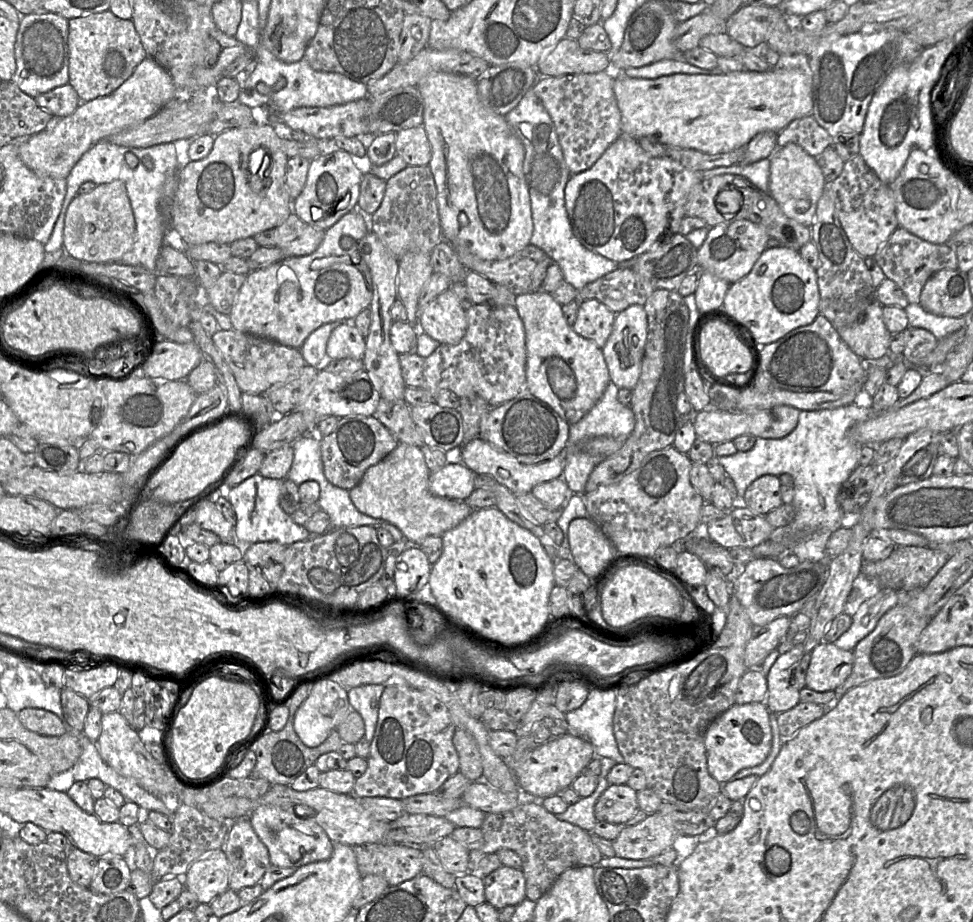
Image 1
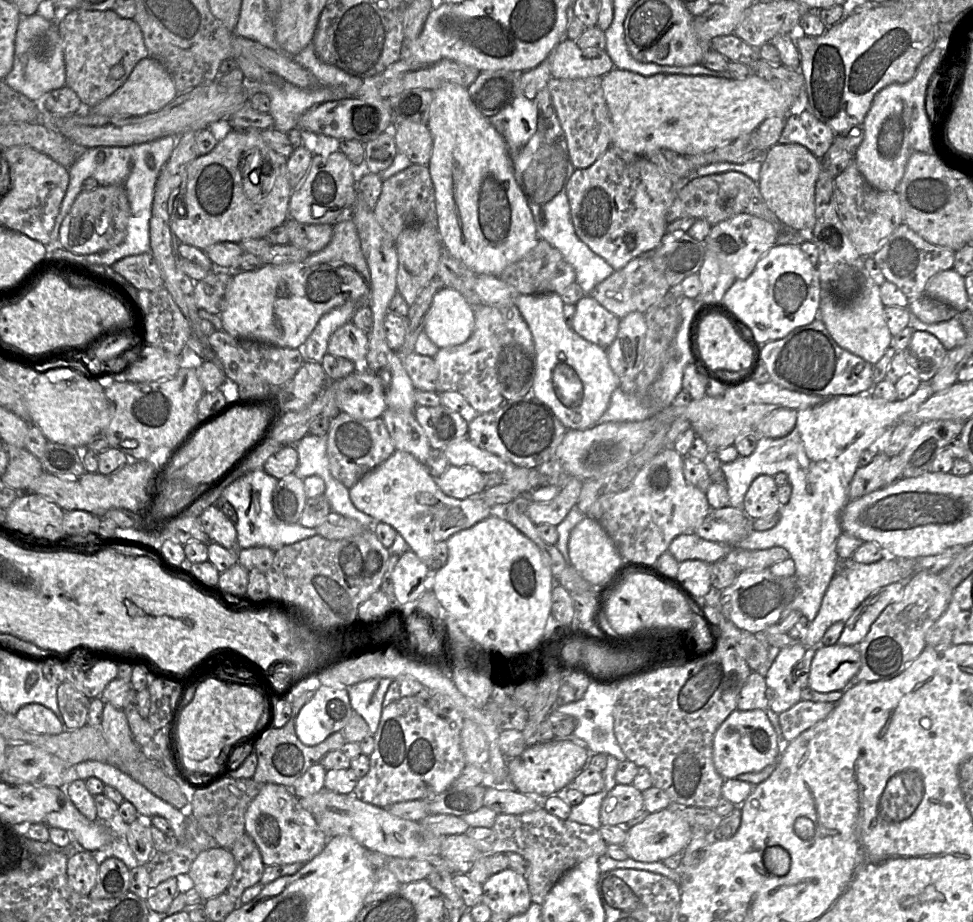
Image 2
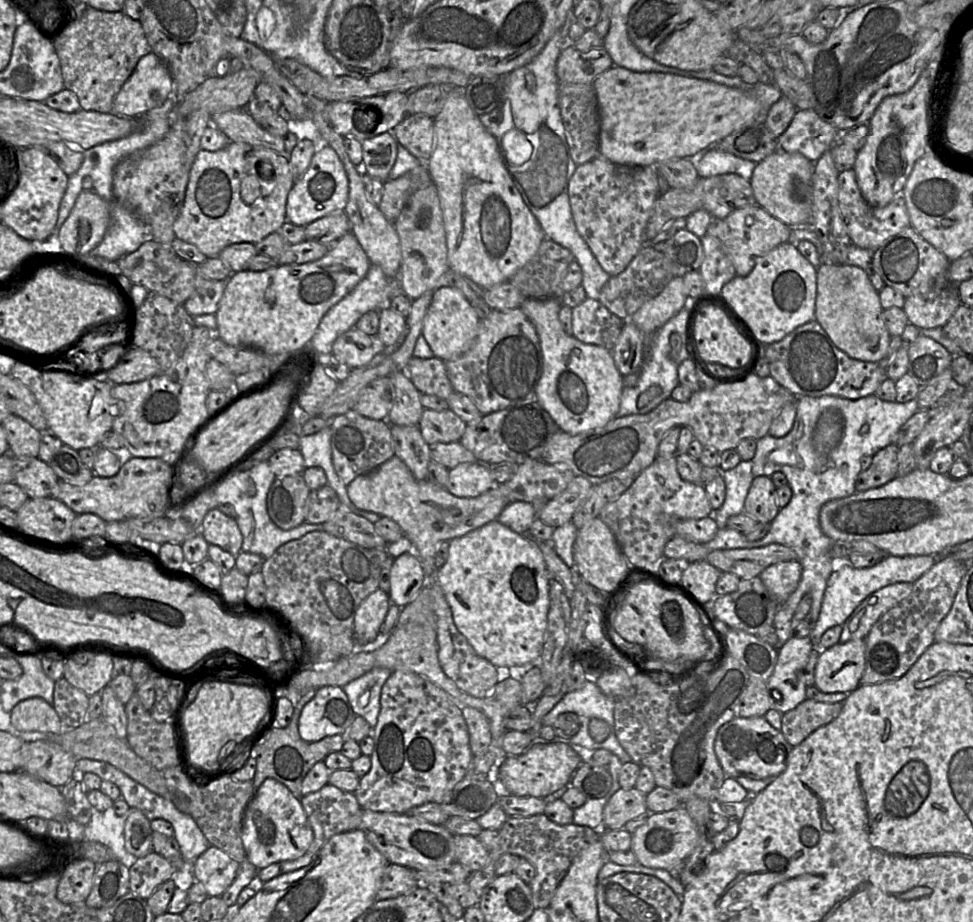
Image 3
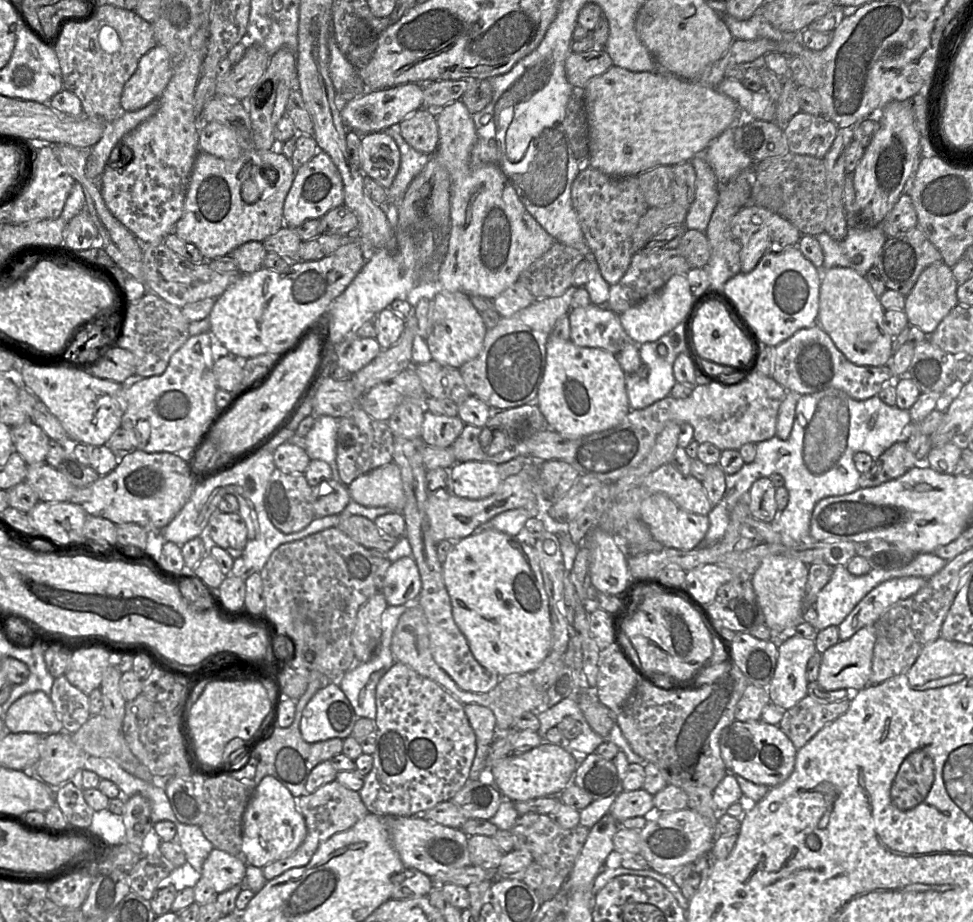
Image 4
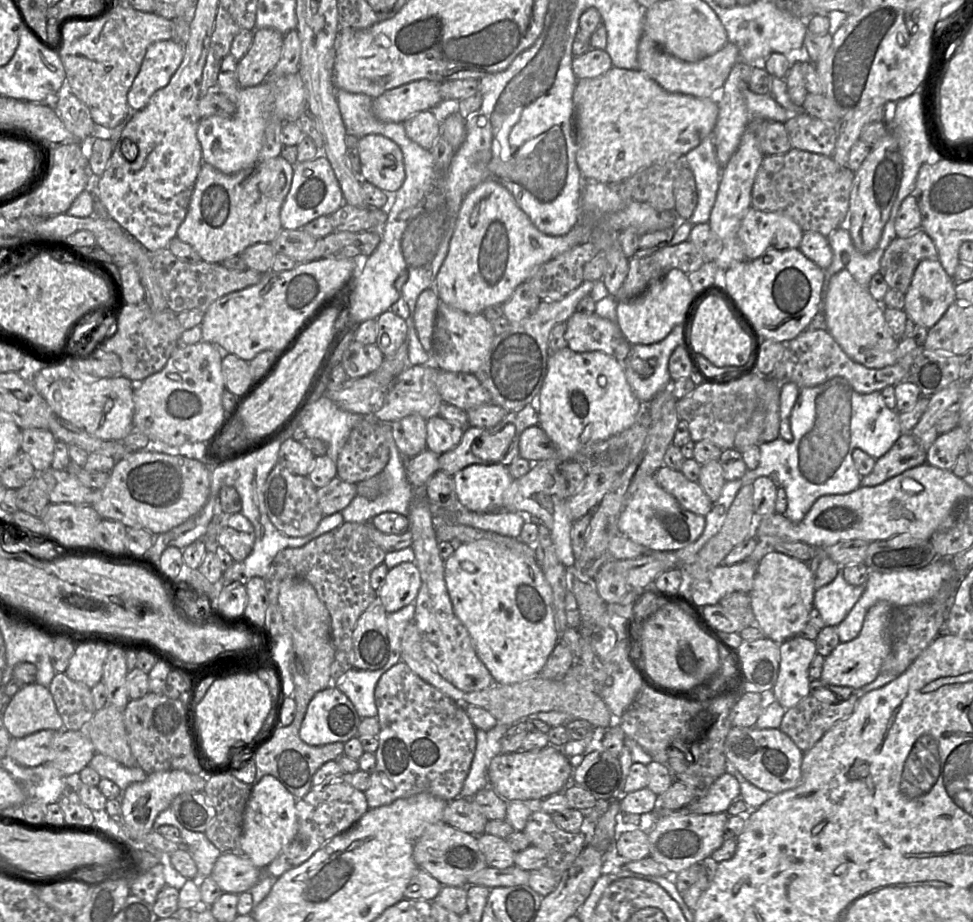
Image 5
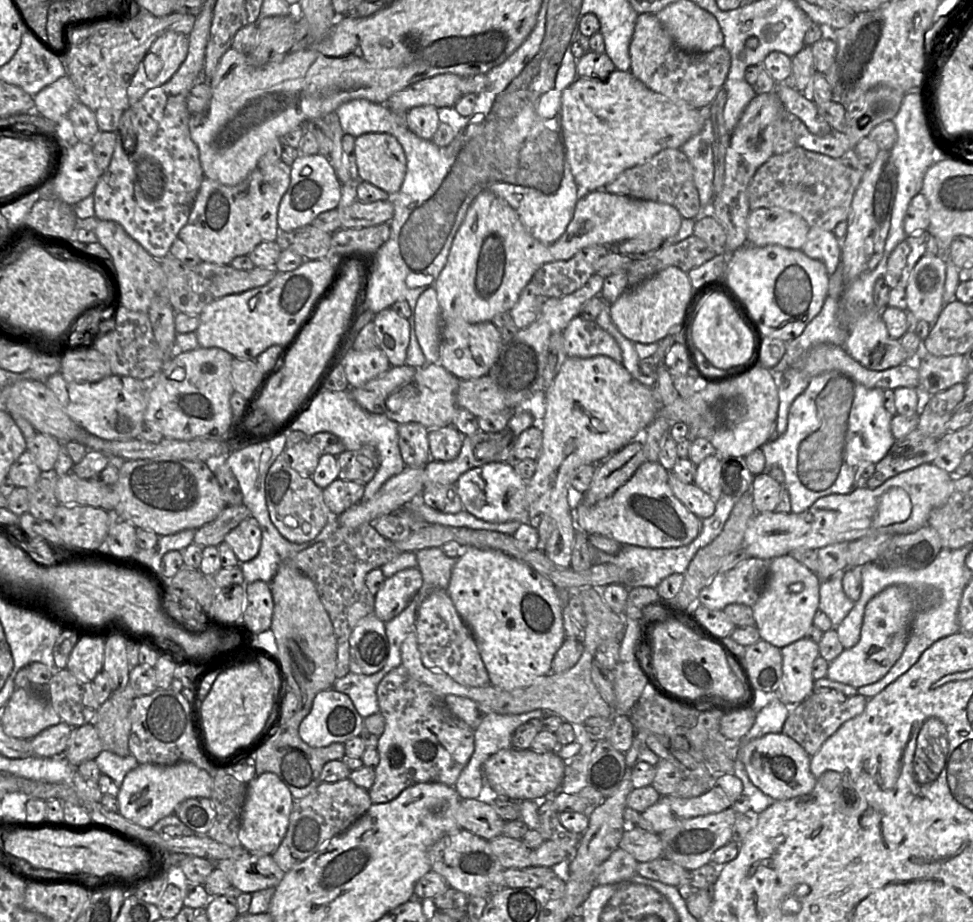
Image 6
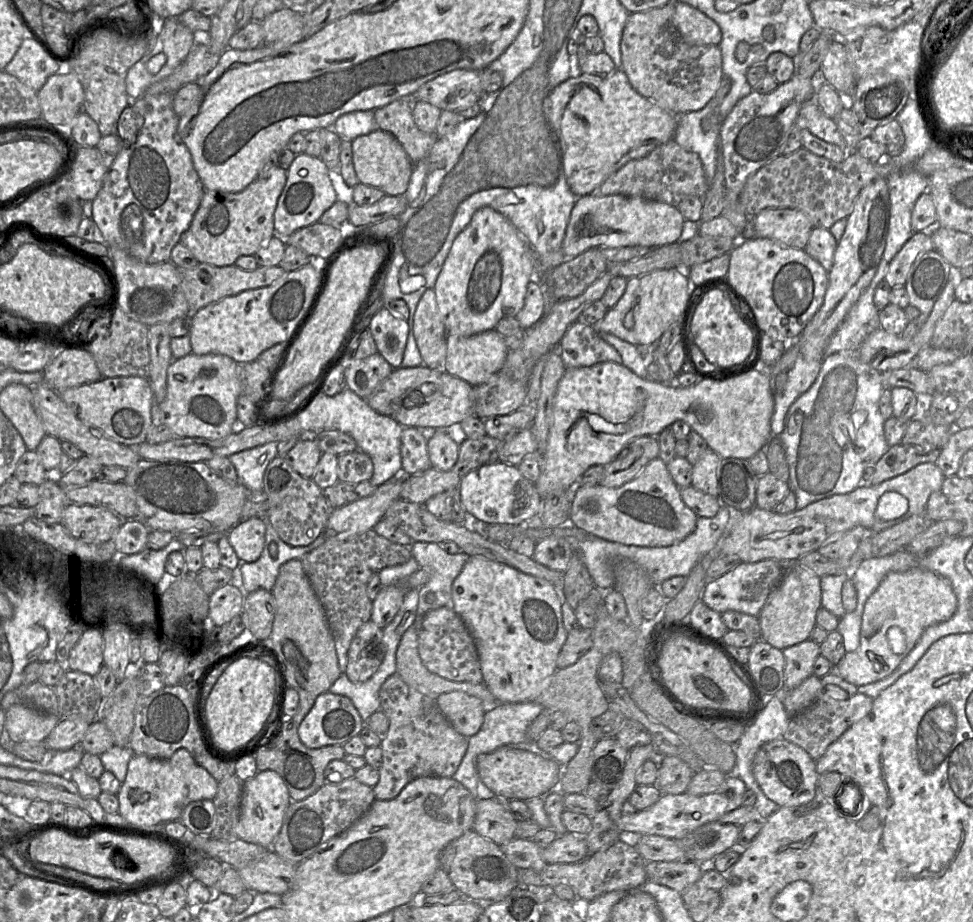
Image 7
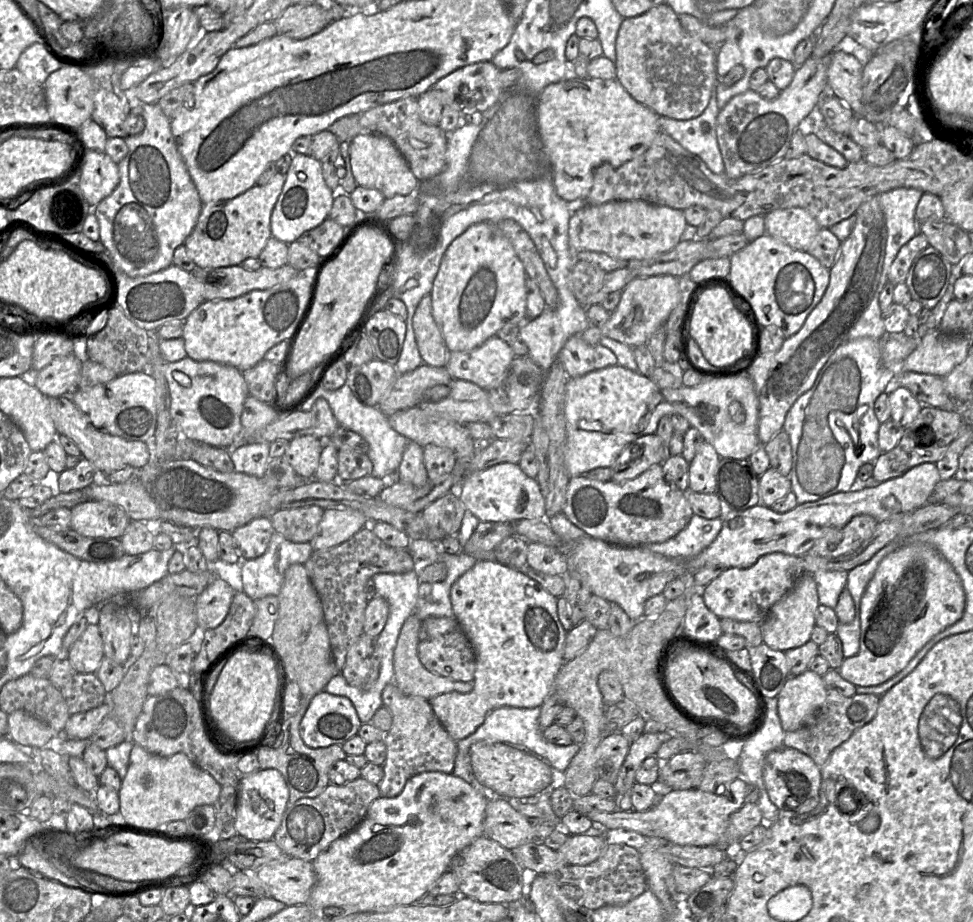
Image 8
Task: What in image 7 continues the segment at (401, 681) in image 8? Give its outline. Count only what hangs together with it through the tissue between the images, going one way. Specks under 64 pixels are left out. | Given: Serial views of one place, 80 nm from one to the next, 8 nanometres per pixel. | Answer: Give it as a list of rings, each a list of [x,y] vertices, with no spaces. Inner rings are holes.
[[[415,626],[409,627],[405,633],[403,634],[401,641],[399,643],[397,652],[396,652],[396,673],[401,677],[401,679],[412,689],[427,695],[431,698],[437,698],[439,695],[444,693],[449,693],[452,691],[460,691],[464,692],[468,695],[474,696],[479,698],[483,701],[483,703],[489,707],[491,705],[499,705],[499,704],[508,704],[508,703],[499,703],[493,694],[490,692],[490,690],[482,683],[482,684],[473,684],[468,682],[453,682],[448,679],[442,678],[432,672],[430,672],[425,665],[423,664],[419,652],[418,652],[418,631],[415,628]]]

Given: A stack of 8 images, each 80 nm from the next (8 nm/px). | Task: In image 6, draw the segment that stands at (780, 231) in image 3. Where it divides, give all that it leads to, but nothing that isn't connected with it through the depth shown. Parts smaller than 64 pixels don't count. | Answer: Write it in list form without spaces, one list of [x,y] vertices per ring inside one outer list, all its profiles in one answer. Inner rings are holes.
[[[760,208],[749,213],[747,244],[801,250],[810,228],[800,215],[793,212],[781,208]]]

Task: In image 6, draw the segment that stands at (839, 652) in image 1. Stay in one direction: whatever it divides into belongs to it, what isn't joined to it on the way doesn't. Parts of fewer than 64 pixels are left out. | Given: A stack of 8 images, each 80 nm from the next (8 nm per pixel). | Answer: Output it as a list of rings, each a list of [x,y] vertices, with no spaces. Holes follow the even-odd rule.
[[[891,585],[875,595],[866,605],[858,643],[829,663],[830,680],[860,688],[880,680],[902,655],[917,610],[917,593],[900,585]]]

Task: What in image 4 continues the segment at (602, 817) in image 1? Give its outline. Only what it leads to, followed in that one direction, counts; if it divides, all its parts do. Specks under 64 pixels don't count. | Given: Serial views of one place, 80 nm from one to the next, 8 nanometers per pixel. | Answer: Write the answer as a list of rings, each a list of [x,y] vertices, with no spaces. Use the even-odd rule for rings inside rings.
[[[641,788],[622,791],[613,802],[609,812],[621,823],[628,818],[644,816],[653,808],[653,795]]]

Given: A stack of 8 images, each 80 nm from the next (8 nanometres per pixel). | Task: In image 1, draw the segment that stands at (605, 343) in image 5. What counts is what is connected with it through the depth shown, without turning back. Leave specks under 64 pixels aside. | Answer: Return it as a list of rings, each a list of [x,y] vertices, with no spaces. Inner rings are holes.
[[[598,300],[579,301],[572,328],[578,335],[591,340],[602,349],[612,332],[615,317],[616,314]]]

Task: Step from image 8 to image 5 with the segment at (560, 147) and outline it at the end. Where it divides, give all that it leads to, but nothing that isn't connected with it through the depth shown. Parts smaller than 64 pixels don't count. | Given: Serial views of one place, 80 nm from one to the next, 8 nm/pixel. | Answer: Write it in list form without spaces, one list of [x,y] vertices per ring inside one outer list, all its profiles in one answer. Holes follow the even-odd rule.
[[[614,66],[599,77],[577,80],[572,99],[577,166],[584,180],[601,183],[620,183],[652,165],[683,160],[689,151],[713,134],[719,114],[717,98],[669,93],[640,70]]]

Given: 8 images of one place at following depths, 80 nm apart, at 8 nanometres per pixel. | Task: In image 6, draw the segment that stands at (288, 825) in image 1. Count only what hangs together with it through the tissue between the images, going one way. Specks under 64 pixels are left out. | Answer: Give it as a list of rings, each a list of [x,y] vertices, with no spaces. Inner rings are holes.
[[[271,772],[256,776],[246,785],[238,831],[239,841],[252,855],[272,855],[285,837],[295,800],[284,782]]]

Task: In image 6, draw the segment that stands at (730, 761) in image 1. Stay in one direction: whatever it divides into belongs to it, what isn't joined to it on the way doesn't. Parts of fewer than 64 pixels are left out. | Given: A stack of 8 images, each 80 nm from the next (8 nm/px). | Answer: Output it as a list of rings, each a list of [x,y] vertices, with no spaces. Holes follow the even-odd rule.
[[[782,732],[769,733],[742,745],[738,751],[738,759],[744,764],[751,782],[776,801],[806,795],[815,786],[815,778],[810,770],[810,755]]]

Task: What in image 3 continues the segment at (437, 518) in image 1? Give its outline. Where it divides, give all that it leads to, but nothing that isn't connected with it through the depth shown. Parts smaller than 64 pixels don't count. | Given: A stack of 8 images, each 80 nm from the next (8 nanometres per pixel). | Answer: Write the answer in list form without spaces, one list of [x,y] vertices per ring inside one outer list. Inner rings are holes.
[[[395,455],[376,469],[357,476],[346,488],[349,498],[356,508],[377,513],[382,517],[388,517],[399,524],[404,535],[412,542],[413,551],[421,561],[425,573],[425,585],[428,583],[428,576],[439,569],[436,567],[436,553],[442,541],[450,541],[461,537],[496,520],[508,505],[504,483],[494,484],[493,487],[479,496],[460,498],[451,494],[444,487],[434,485],[426,479],[415,479],[406,464]]]

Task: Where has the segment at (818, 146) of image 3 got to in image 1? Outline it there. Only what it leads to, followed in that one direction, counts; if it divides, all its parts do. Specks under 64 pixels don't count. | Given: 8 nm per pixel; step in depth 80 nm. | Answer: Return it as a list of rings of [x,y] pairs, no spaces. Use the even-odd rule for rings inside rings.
[[[810,114],[803,118],[793,120],[787,127],[778,133],[776,142],[778,147],[784,147],[789,143],[797,144],[809,155],[816,158],[831,145],[832,137],[816,122],[816,120]]]

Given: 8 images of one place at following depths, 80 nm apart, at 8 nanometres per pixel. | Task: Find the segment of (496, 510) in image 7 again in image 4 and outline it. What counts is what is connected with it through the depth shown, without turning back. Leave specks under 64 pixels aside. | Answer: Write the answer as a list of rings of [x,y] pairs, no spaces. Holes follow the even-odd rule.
[[[479,461],[456,462],[449,469],[452,493],[471,500],[492,495],[502,482],[498,465]]]

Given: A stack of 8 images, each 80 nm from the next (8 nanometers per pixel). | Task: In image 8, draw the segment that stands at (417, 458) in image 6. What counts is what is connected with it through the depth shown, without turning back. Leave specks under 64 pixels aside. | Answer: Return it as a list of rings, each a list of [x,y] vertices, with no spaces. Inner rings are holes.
[[[408,441],[402,461],[397,469],[396,478],[422,487],[429,481],[423,460],[423,447],[414,441]]]

